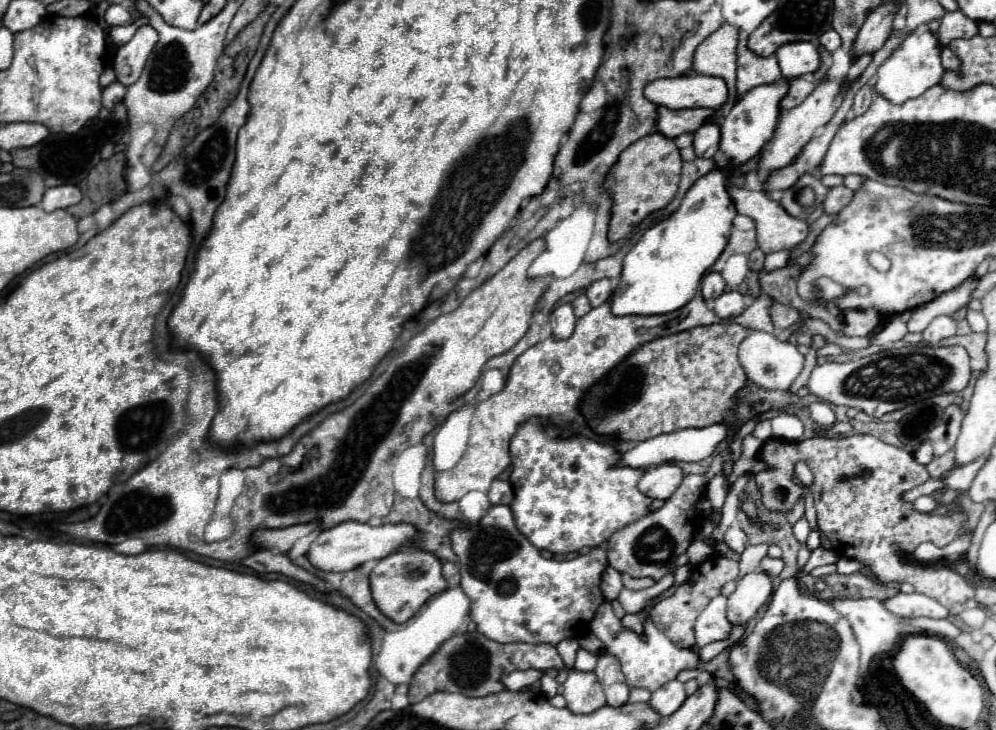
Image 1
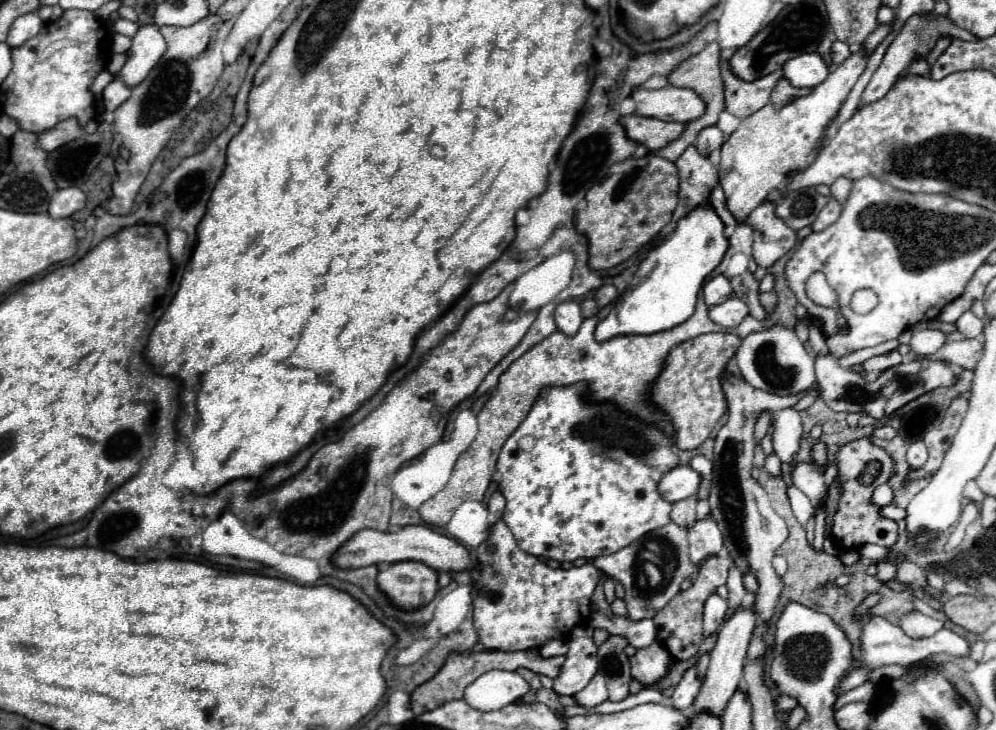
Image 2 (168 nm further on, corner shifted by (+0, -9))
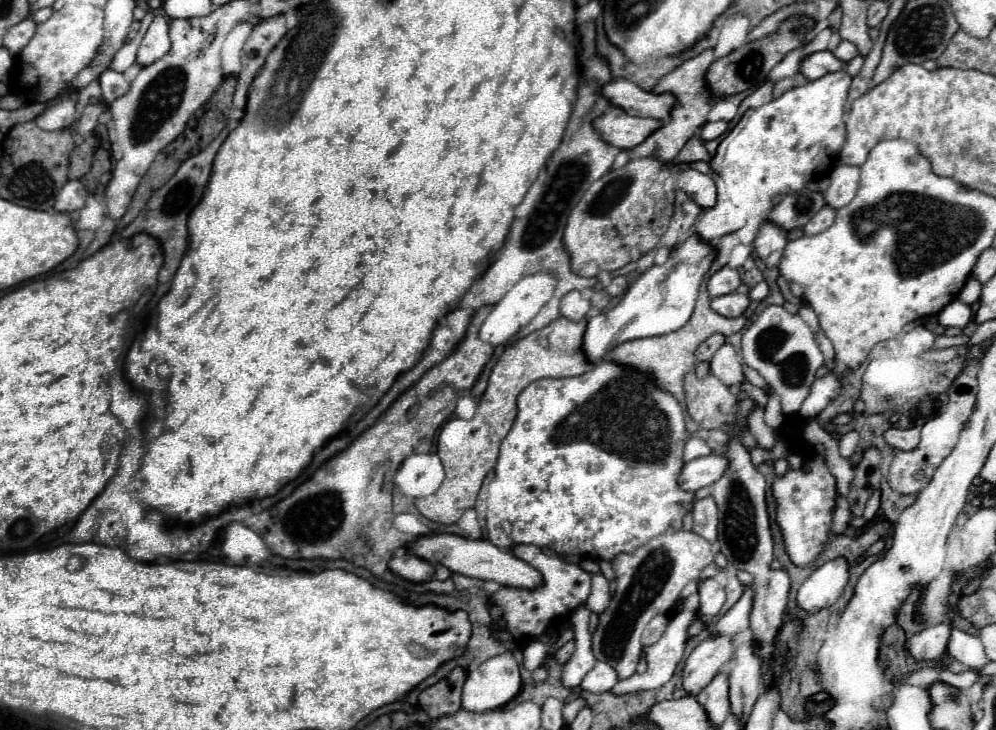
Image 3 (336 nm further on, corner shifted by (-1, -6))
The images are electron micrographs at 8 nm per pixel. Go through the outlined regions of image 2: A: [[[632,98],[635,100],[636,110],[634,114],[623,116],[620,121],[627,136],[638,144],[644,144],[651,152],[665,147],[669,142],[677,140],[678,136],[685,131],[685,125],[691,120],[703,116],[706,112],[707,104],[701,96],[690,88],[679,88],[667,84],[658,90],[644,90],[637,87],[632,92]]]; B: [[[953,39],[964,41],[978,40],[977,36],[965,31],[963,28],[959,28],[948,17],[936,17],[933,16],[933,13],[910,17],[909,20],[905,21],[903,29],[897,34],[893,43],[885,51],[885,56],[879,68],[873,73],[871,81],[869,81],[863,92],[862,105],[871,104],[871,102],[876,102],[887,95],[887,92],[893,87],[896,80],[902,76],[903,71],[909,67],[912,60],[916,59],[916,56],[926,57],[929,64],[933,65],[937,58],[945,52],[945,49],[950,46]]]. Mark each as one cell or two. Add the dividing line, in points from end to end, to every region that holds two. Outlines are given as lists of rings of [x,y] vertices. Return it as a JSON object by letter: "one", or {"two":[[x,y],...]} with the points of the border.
{"A":{"two":[[635,113],[657,117],[665,121],[680,121],[686,124]]},"B":{"two":[[954,38],[942,35],[935,42],[932,50],[925,56]]}}

